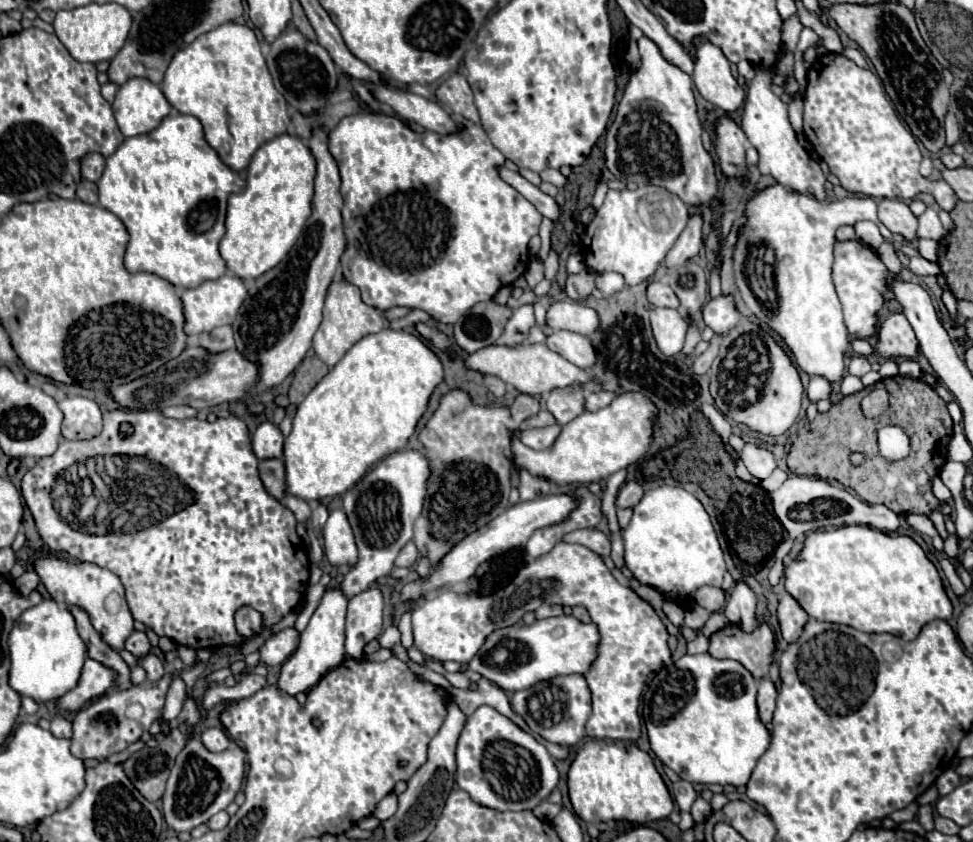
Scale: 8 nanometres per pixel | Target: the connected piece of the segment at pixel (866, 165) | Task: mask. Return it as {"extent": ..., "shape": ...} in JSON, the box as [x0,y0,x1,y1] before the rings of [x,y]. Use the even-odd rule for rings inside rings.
{"extent":[803,53,957,211],"shape":[[[825,53],[817,59],[807,77],[807,89],[803,95],[805,103],[805,135],[813,145],[815,153],[829,165],[829,171],[841,181],[841,185],[855,195],[867,195],[873,199],[915,199],[919,193],[931,193],[937,205],[945,211],[951,211],[957,203],[957,195],[953,189],[943,181],[925,179],[919,173],[919,161],[923,159],[921,149],[913,137],[913,133],[901,120],[895,111],[891,99],[885,95],[881,79],[869,69],[861,69],[851,59],[835,53]]]}

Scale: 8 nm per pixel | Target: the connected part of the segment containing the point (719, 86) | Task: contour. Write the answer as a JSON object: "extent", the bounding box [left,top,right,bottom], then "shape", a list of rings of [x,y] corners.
{"extent":[693,41,745,113],"shape":[[[711,41],[695,45],[695,69],[693,83],[697,91],[715,107],[725,113],[733,113],[743,105],[745,93],[731,73],[731,65],[723,51]]]}

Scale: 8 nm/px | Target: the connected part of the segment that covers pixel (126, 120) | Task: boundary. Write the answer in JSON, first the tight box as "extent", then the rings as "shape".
{"extent":[113,77,171,137],"shape":[[[135,77],[119,87],[113,113],[121,133],[133,137],[153,131],[171,113],[171,105],[159,85]]]}

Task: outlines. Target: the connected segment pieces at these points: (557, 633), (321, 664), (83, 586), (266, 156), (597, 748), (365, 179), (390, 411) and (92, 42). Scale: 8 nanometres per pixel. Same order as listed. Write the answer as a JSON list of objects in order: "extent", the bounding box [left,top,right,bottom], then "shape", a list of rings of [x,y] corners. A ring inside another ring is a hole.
[{"extent":[469,615,601,691],"shape":[[[573,615],[535,619],[531,625],[519,623],[493,631],[469,661],[469,669],[497,683],[503,691],[521,691],[559,675],[585,675],[597,659],[599,645],[601,633],[595,623],[581,623]]]},{"extent":[277,587,347,697],"shape":[[[339,587],[327,589],[323,599],[321,599],[321,605],[313,613],[307,629],[301,633],[299,647],[281,667],[281,673],[277,679],[279,691],[283,691],[291,697],[295,697],[297,693],[307,693],[319,683],[319,679],[327,671],[331,671],[333,667],[337,667],[343,661],[343,655],[345,655],[345,649],[343,649],[343,643],[345,643],[345,611],[347,611],[347,599],[339,591]]]},{"extent":[35,559,133,649],"shape":[[[37,559],[35,561],[35,571],[39,573],[41,581],[45,583],[47,591],[55,601],[63,601],[67,605],[79,605],[87,611],[87,603],[91,603],[91,611],[87,611],[91,617],[91,623],[95,631],[101,635],[101,639],[113,647],[113,649],[123,649],[125,639],[133,631],[133,617],[127,609],[125,601],[125,591],[119,581],[119,577],[107,569],[101,569],[91,563],[67,563],[61,559]],[[115,595],[119,595],[121,605],[115,611]]]},{"extent":[219,133,317,281],"shape":[[[283,133],[257,149],[249,165],[245,191],[229,197],[227,233],[219,251],[231,273],[245,281],[257,279],[291,251],[311,215],[315,175],[317,161],[311,149],[295,135]]]},{"extent":[567,739,673,825],"shape":[[[589,739],[569,767],[567,785],[575,813],[587,823],[627,819],[643,825],[665,819],[673,811],[673,799],[653,759],[635,743]]]},{"extent":[329,111,543,325],"shape":[[[363,111],[357,115],[349,115],[339,121],[339,125],[329,133],[329,153],[337,161],[339,175],[341,175],[341,197],[343,197],[343,227],[345,227],[345,237],[347,237],[347,249],[341,255],[341,269],[343,269],[343,281],[357,285],[361,289],[363,303],[377,307],[381,311],[391,309],[395,305],[399,307],[409,307],[409,309],[421,309],[431,315],[433,321],[453,325],[457,317],[465,315],[475,303],[479,301],[491,301],[495,293],[503,285],[515,283],[519,279],[527,265],[529,265],[529,251],[527,243],[533,235],[539,233],[539,225],[543,215],[531,207],[531,203],[519,195],[509,183],[505,183],[499,175],[499,167],[503,167],[505,157],[501,155],[499,149],[493,147],[489,141],[485,129],[481,125],[469,123],[463,129],[449,133],[449,135],[439,135],[435,131],[423,131],[417,133],[409,129],[399,117],[383,115],[383,113],[373,113],[373,111]]]},{"extent":[283,327,443,501],"shape":[[[385,327],[379,333],[359,339],[337,363],[337,367],[333,367],[297,407],[293,431],[285,439],[283,449],[289,495],[315,501],[345,493],[365,475],[371,465],[375,465],[375,461],[381,461],[389,453],[407,445],[419,419],[427,411],[435,387],[441,381],[443,365],[439,357],[417,335]]]},{"extent":[53,3,131,63],"shape":[[[91,3],[71,11],[59,11],[53,27],[61,43],[77,61],[99,63],[113,59],[115,53],[123,47],[131,29],[131,13],[119,3]]]}]

